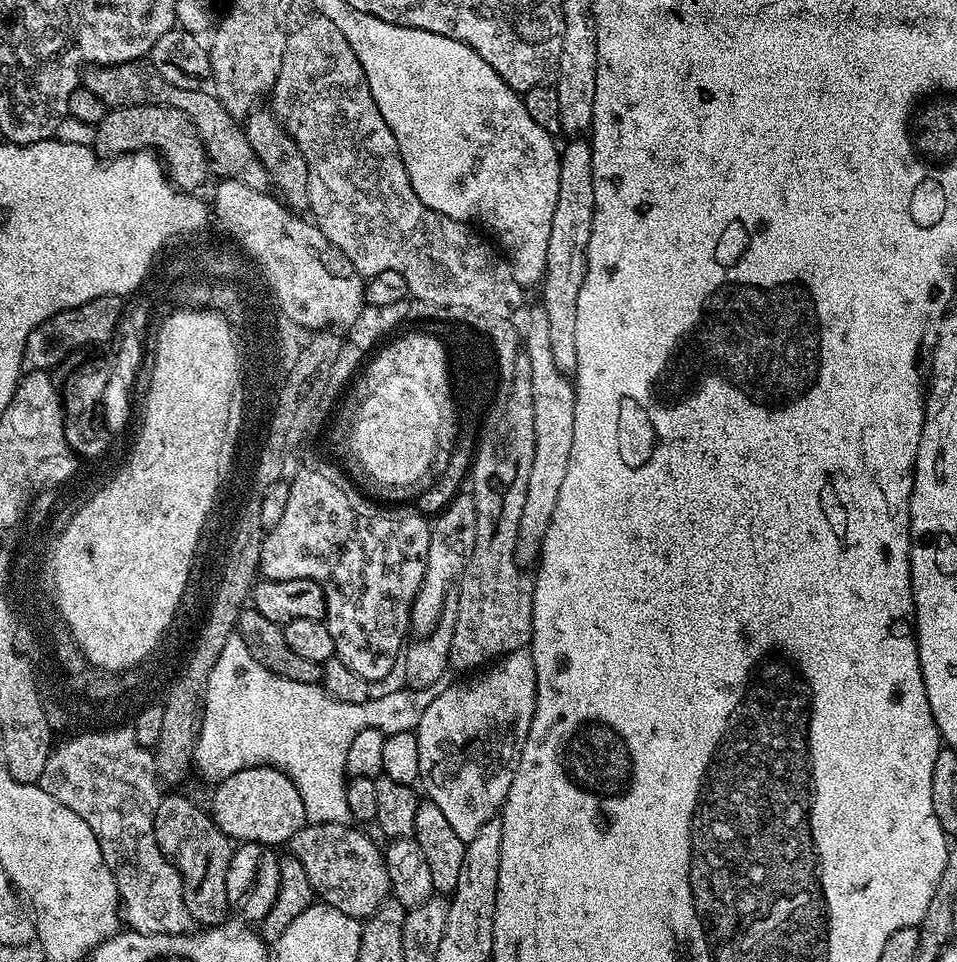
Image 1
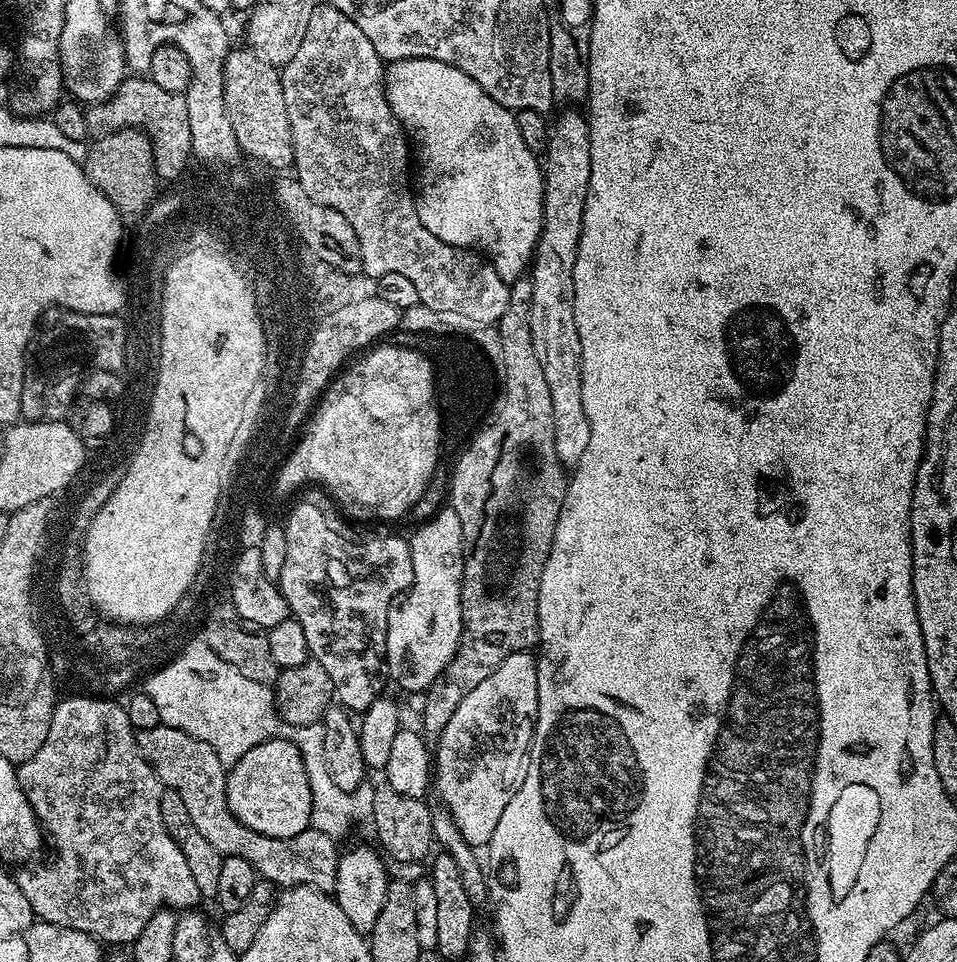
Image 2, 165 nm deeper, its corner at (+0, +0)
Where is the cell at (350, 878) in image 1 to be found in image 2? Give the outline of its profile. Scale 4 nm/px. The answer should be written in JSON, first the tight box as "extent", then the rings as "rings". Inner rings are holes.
{"extent":[136,723,341,893],"rings":[[[160,723],[157,728],[139,732],[136,745],[140,748],[142,758],[146,758],[146,762],[160,779],[161,785],[173,788],[181,796],[186,814],[190,814],[190,822],[194,822],[194,827],[201,832],[202,838],[206,838],[206,842],[210,842],[210,846],[214,846],[214,850],[218,850],[221,856],[246,858],[246,862],[254,866],[257,877],[281,889],[297,888],[298,885],[305,884],[320,892],[335,893],[336,871],[341,854],[341,849],[336,848],[337,841],[311,826],[302,830],[302,834],[294,834],[290,838],[270,838],[238,822],[226,798],[226,766],[220,761],[218,754],[214,754],[214,750],[206,746],[206,742],[194,738],[189,732],[168,728]]]}

